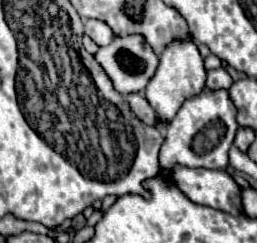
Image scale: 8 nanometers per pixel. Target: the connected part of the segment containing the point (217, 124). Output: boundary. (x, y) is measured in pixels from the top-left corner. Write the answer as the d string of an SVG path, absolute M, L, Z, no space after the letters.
M204 88L198 96L188 98L178 114L166 128L166 142L160 148L160 166L172 168L174 164L190 168L226 168L228 166L228 148L234 142L238 130L236 106L228 90L208 90Z

